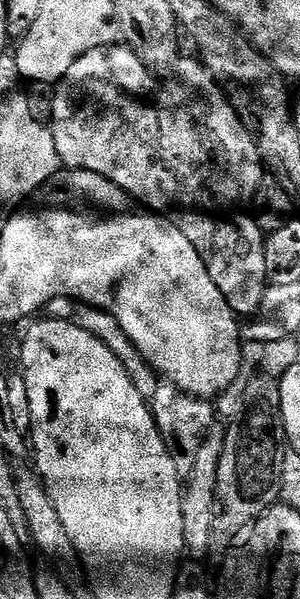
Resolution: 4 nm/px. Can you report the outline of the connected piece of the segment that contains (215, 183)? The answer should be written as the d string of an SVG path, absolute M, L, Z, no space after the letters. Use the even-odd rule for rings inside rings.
M127 44L99 46L75 58L54 90L50 119L50 129L54 136L54 148L58 152L61 163L68 170L94 172L98 176L110 180L118 189L123 190L129 198L139 203L143 209L159 216L161 219L167 220L175 230L182 232L182 236L186 236L186 240L190 240L190 244L194 246L198 256L202 256L202 260L206 264L206 272L210 272L210 280L214 280L214 284L218 284L218 292L222 292L222 296L228 301L232 311L237 316L244 316L244 314L248 314L247 316L255 315L259 311L264 299L265 289L268 286L266 256L264 255L265 235L260 233L256 226L256 221L252 219L251 213L246 209L246 203L251 199L260 181L266 177L264 163L260 161L260 153L256 147L256 139L244 127L243 118L234 109L231 102L228 101L228 95L224 93L216 77L205 68L199 57L192 56L192 58L185 60L184 82L166 83L157 92L156 98L152 98L152 89L156 86L156 78L152 74L155 73Z

